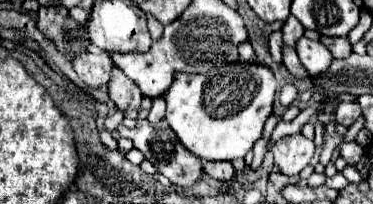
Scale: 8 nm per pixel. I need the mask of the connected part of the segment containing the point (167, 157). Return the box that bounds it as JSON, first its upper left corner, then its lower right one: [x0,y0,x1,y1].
[117,118,203,186]

